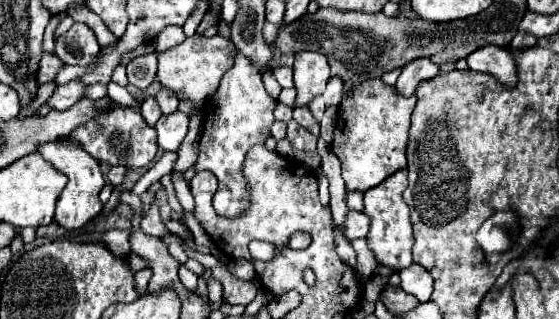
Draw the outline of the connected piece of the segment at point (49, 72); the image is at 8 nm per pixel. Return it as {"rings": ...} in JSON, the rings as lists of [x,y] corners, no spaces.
{"rings":[[[43,53],[43,59],[39,63],[39,83],[47,83],[47,81],[55,81],[59,69],[63,67],[65,63],[57,59],[57,55],[51,55],[51,53]]]}

